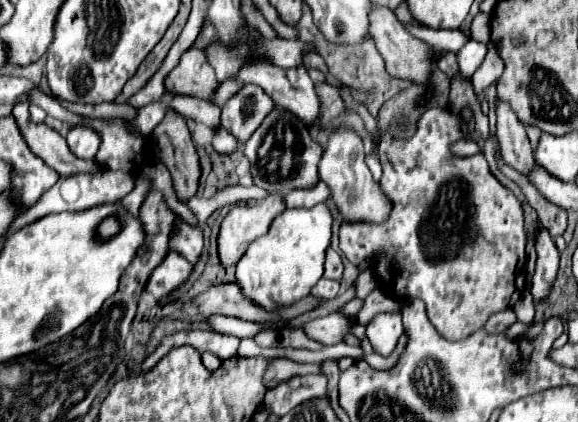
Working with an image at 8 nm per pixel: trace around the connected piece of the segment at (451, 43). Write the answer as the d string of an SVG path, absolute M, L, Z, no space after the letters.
M405 25L411 35L417 39L423 39L435 49L445 49L451 53L459 53L459 49L467 43L467 35L463 35L459 29L429 29L429 27L411 27Z

